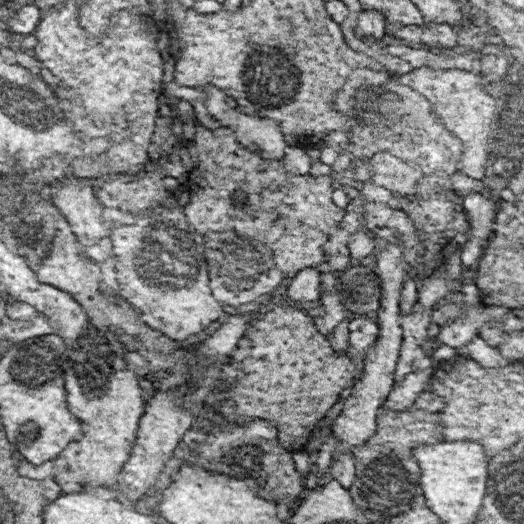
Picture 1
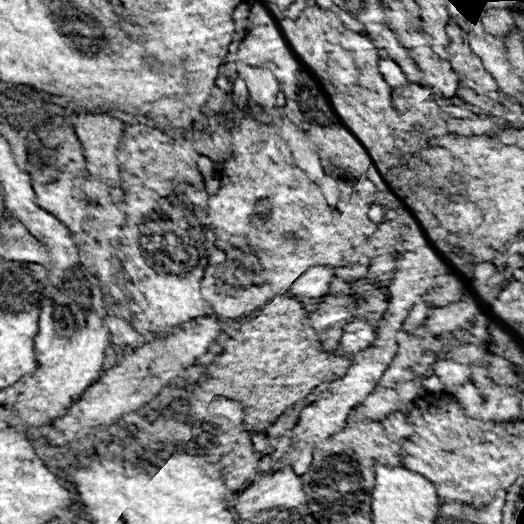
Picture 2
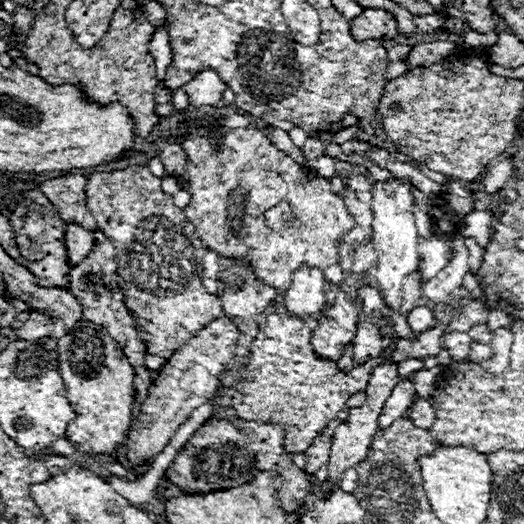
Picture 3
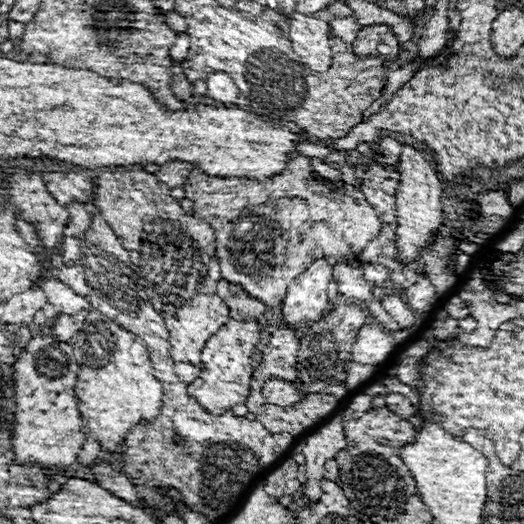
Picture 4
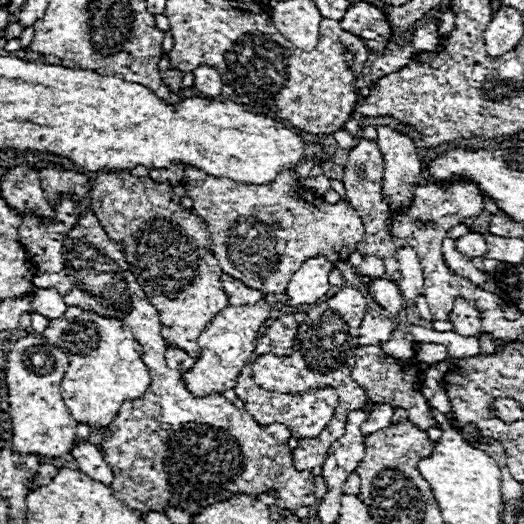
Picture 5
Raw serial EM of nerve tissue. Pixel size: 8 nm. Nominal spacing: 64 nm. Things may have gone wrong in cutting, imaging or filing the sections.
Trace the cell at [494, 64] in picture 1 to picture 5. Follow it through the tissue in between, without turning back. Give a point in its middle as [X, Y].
[508, 28]

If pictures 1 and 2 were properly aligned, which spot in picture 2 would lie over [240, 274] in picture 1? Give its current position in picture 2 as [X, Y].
[233, 281]

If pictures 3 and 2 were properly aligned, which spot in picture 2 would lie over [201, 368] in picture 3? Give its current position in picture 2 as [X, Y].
[174, 358]

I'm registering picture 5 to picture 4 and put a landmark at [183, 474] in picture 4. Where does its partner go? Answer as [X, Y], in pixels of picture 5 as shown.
[157, 462]

